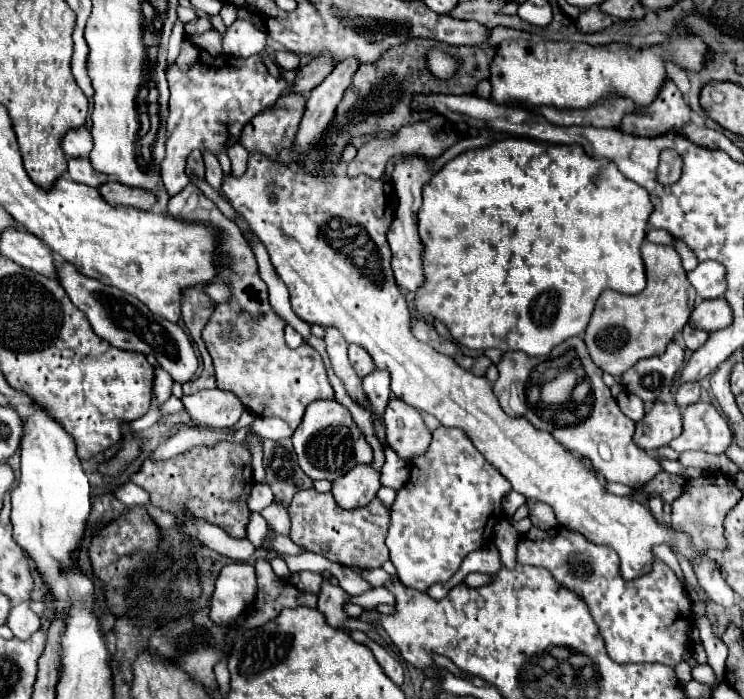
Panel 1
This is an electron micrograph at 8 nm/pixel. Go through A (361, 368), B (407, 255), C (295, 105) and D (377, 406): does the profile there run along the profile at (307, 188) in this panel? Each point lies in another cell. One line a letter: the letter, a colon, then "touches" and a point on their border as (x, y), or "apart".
A: touches (366, 351)
B: touches (387, 233)
C: touches (264, 155)
D: touches (388, 375)

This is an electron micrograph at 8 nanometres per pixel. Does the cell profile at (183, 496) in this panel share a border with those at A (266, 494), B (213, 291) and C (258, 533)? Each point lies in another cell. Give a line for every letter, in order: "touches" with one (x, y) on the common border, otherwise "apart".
A: touches (247, 498)
B: apart
C: touches (247, 525)

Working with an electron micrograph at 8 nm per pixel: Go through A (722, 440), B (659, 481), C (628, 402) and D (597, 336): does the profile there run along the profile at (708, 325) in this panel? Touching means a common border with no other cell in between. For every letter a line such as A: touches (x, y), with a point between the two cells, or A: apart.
A: apart
B: apart
C: apart
D: touches (691, 311)

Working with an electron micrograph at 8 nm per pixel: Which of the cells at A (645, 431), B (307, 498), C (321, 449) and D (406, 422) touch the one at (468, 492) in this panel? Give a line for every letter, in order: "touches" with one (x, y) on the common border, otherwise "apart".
A: apart
B: touches (387, 533)
C: apart
D: touches (426, 450)

